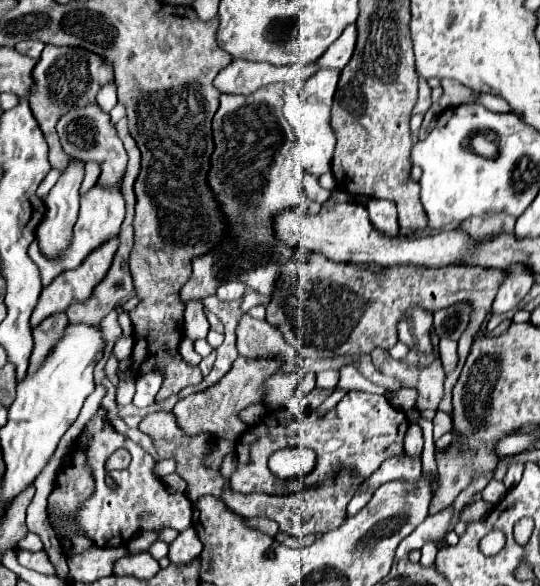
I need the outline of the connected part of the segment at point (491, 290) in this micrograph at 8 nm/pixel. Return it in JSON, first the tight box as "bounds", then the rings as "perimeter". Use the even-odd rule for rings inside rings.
{"bounds":[266,250,504,416],"perimeter":[[[294,250],[294,256],[282,266],[272,298],[266,306],[266,322],[276,326],[286,344],[290,344],[300,358],[334,358],[352,354],[370,354],[374,348],[392,348],[398,342],[396,324],[408,306],[422,306],[430,312],[448,308],[450,304],[466,300],[472,306],[472,318],[458,340],[459,360],[456,368],[446,373],[444,398],[439,409],[452,416],[452,388],[457,382],[473,336],[480,330],[486,312],[490,310],[504,270],[490,270],[480,266],[446,266],[446,268],[386,268],[382,276],[366,272],[358,266],[342,266],[322,254]],[[342,268],[352,268],[356,274],[344,274]]]}

